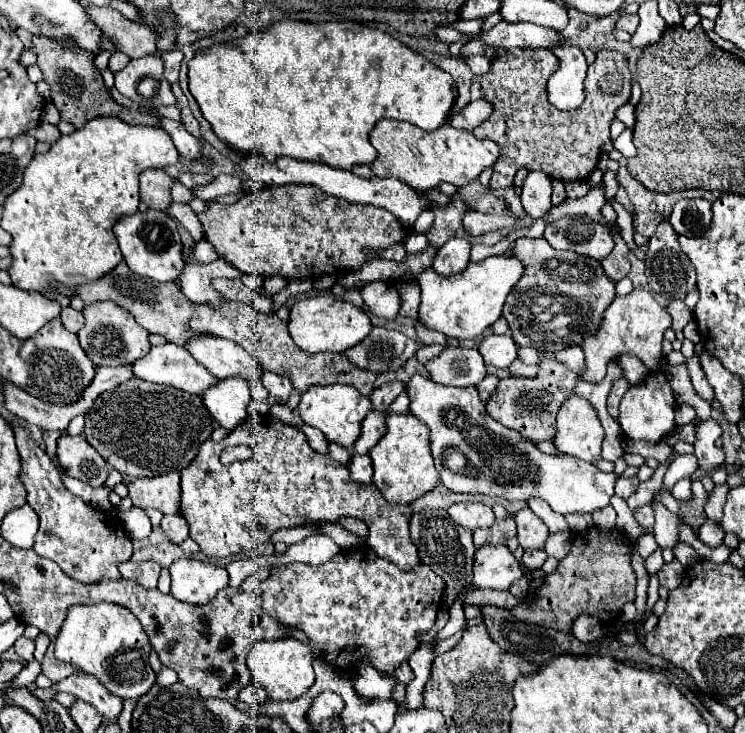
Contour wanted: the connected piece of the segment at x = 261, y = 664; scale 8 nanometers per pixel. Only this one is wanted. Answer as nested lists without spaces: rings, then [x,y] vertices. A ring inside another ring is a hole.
[[[275,638],[255,642],[247,656],[252,680],[263,684],[271,700],[297,700],[299,696],[303,696],[315,682],[311,662],[313,662],[311,648],[295,638]]]

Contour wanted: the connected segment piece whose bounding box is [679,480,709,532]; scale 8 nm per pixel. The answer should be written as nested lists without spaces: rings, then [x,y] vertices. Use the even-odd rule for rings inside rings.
[[[699,480],[692,482],[691,492],[693,492],[691,502],[679,502],[679,510],[681,510],[683,522],[687,526],[691,526],[693,532],[699,532],[699,528],[705,522],[705,510],[703,508],[705,508],[705,502],[709,500],[709,494]]]

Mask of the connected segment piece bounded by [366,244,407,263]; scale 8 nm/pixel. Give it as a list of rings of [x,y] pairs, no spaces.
[[[396,244],[385,250],[366,250],[369,254],[376,253],[378,257],[393,260],[395,262],[401,262],[402,259],[406,256],[405,246],[403,244]]]

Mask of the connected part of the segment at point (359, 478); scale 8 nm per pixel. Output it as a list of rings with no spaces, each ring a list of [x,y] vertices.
[[[355,454],[349,462],[349,470],[351,470],[351,478],[359,484],[371,484],[371,478],[373,478],[373,466],[371,466],[371,458],[365,454],[365,456],[359,456]]]

